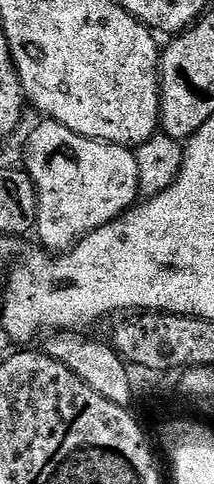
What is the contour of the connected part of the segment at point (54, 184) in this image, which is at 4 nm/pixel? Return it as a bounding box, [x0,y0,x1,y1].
[23,119,141,254]

